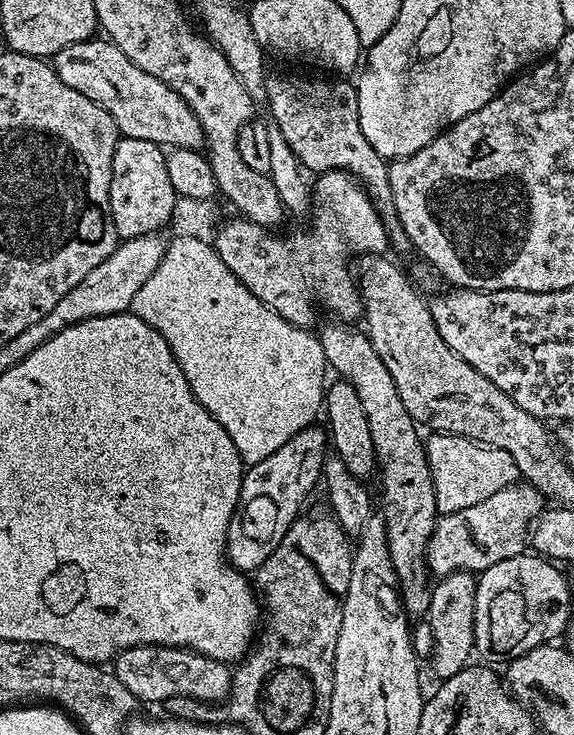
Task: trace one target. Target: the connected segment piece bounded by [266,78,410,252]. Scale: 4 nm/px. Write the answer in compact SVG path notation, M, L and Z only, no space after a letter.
M332 79L336 80L271 81L266 99L266 106L272 111L271 119L278 130L282 130L282 138L290 142L290 150L294 150L301 165L309 173L343 170L355 176L384 217L389 245L400 252L409 251L408 235L404 233L402 222L396 217L394 198L390 194L389 161L374 150L359 126L355 87L344 81L347 79Z

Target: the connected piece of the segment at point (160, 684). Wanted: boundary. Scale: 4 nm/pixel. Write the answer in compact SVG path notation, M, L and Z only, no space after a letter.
M139 644L126 648L114 661L118 682L136 696L137 701L159 705L175 696L189 696L205 702L224 702L232 688L232 673L223 660L214 660L189 648L171 648L165 644Z

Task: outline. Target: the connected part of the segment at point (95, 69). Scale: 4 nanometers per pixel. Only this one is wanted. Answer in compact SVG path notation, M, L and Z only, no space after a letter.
M93 38L74 42L56 53L54 67L58 78L62 78L70 90L86 94L90 102L98 102L98 106L114 118L120 136L146 138L169 149L200 150L205 147L204 131L190 106L186 106L180 95L166 86L166 82L134 66L134 62L130 62L130 58L126 58L126 54L122 54L111 40Z

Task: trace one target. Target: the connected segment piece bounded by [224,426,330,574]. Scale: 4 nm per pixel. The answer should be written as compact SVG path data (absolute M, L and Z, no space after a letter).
M309 426L302 429L286 446L274 450L270 458L251 465L242 478L238 502L230 518L224 543L227 563L236 571L255 573L256 569L274 554L274 546L282 542L286 530L301 515L304 499L321 483L324 461L330 455L330 437L323 427Z

